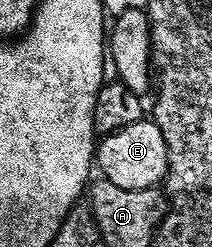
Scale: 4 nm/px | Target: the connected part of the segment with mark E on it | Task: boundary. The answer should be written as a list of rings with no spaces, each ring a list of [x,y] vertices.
[[[143,119],[136,123],[128,123],[115,133],[107,133],[96,145],[96,169],[105,180],[116,183],[116,187],[128,187],[129,189],[152,189],[161,186],[166,179],[168,171],[168,149],[164,143],[164,135],[160,127],[152,119]]]

